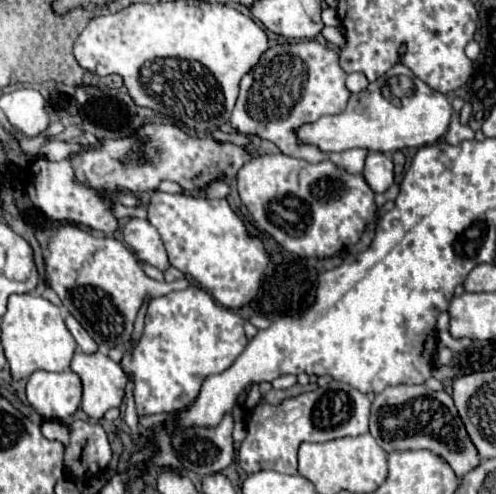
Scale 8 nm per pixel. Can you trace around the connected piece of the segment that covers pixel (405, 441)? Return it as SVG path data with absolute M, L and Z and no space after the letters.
M394 385L376 393L372 401L370 433L384 451L394 449L432 449L444 457L458 477L474 469L480 459L464 425L458 417L452 397L446 391L426 391L426 385Z

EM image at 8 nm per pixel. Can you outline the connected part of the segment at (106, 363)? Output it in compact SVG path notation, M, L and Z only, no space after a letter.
M76 351L70 369L82 381L82 409L90 419L100 421L108 409L120 407L124 399L126 375L108 355L100 351L92 355Z

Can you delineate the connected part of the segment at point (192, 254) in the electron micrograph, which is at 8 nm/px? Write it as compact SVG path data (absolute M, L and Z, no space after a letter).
M154 191L150 193L146 207L148 221L162 235L172 267L180 269L184 275L194 277L224 307L240 309L256 297L270 257L266 255L262 241L246 233L244 223L230 209L226 199Z

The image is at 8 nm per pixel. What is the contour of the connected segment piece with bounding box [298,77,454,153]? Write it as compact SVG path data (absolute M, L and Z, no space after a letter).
M414 77L414 93L402 99L400 105L388 101L378 83L370 83L368 89L354 93L348 101L348 107L340 115L326 115L320 117L316 123L304 125L298 129L298 139L302 143L318 145L322 151L346 151L354 147L362 147L368 151L380 153L394 153L404 147L424 147L436 143L450 125L452 119L452 105L448 97L440 91L430 89L424 81Z

